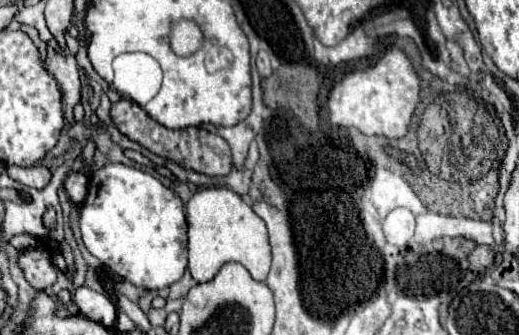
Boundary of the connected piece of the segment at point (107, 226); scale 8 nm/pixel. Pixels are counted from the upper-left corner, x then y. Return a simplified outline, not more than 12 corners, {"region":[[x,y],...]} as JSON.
{"region":[[125,164],[89,178],[79,228],[113,274],[161,290],[187,268],[177,192]]}

